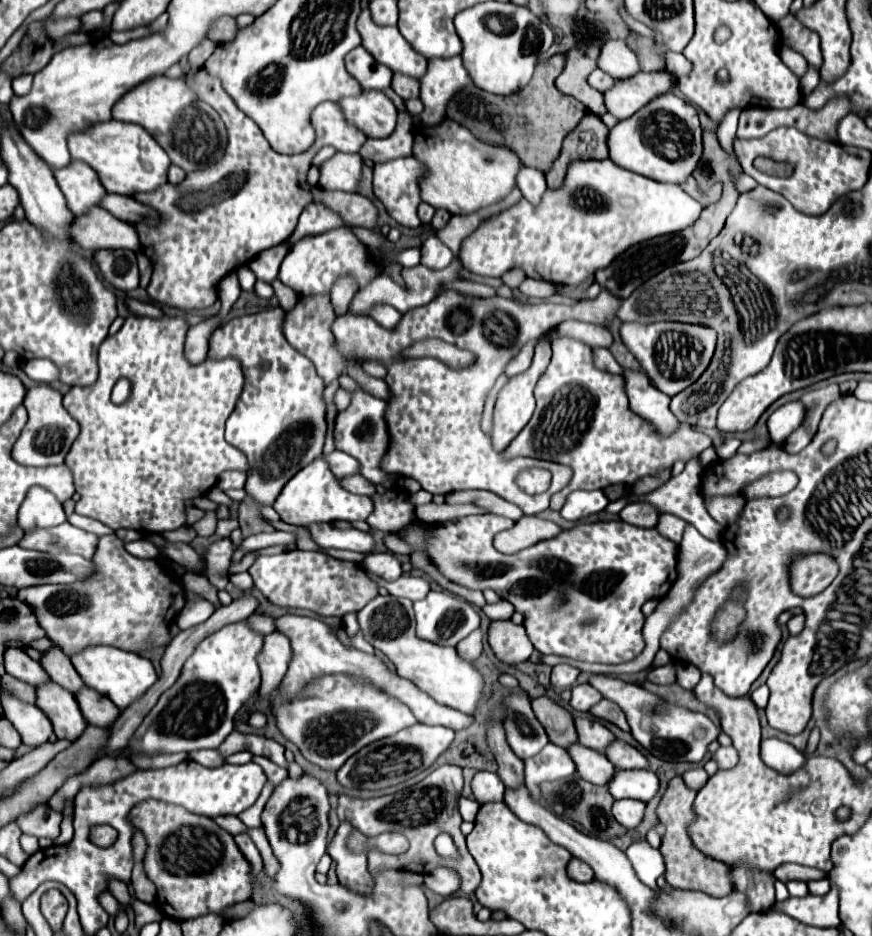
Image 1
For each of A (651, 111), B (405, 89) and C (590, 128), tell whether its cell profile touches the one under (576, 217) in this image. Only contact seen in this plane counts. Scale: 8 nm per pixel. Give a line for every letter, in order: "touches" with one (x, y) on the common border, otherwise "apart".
A: touches (640, 173)
B: apart
C: touches (568, 168)

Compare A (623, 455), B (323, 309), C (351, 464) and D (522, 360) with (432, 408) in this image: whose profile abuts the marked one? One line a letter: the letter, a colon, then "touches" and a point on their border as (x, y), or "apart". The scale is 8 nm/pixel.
A: touches (569, 479)
B: touches (335, 345)
C: apart
D: touches (516, 354)

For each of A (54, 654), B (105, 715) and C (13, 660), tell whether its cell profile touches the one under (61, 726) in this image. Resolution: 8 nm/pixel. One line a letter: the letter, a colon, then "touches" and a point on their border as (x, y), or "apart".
A: touches (62, 687)
B: touches (80, 709)
C: touches (42, 685)

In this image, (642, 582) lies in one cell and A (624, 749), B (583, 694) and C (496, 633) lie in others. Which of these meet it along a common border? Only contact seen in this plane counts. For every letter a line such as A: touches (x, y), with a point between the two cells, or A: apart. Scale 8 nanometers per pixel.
A: apart
B: apart
C: touches (528, 636)

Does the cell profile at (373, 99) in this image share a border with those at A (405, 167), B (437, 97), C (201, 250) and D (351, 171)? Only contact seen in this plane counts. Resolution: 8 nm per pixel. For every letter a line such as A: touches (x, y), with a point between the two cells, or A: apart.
A: apart
B: apart
C: touches (348, 121)
D: apart

